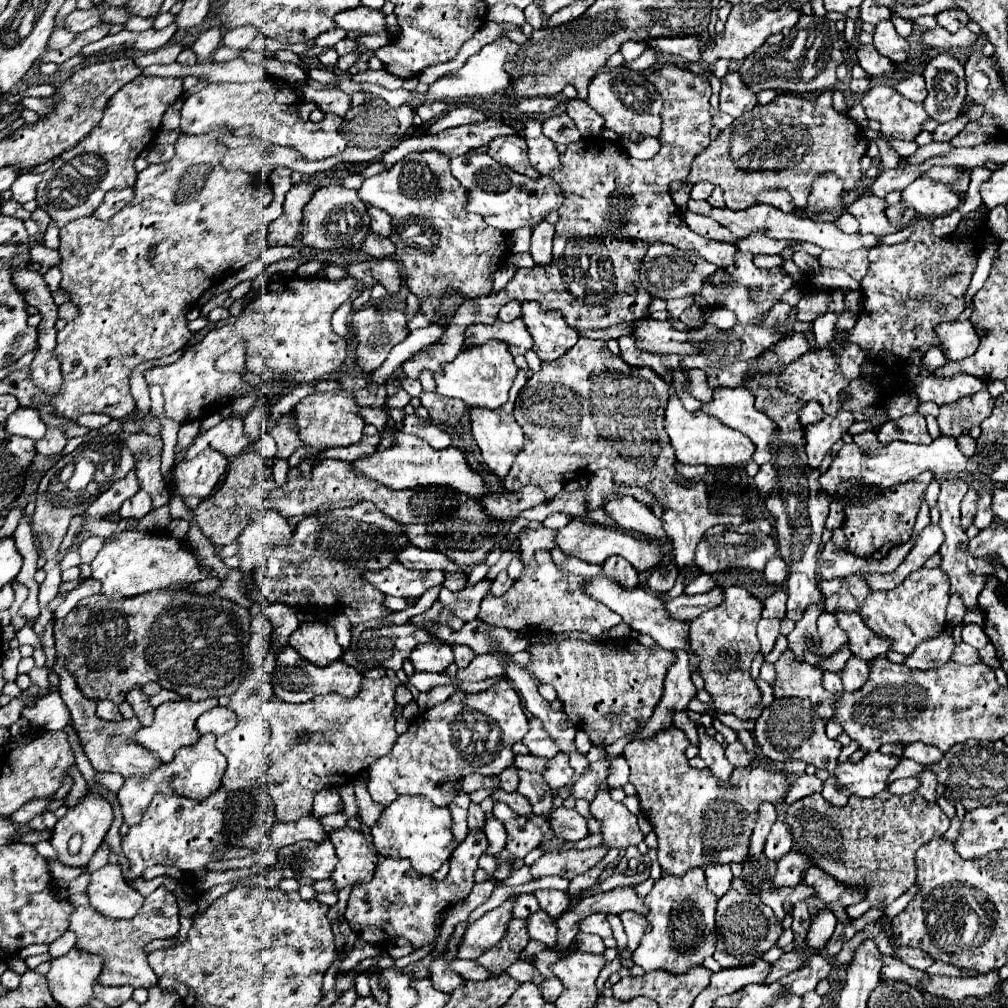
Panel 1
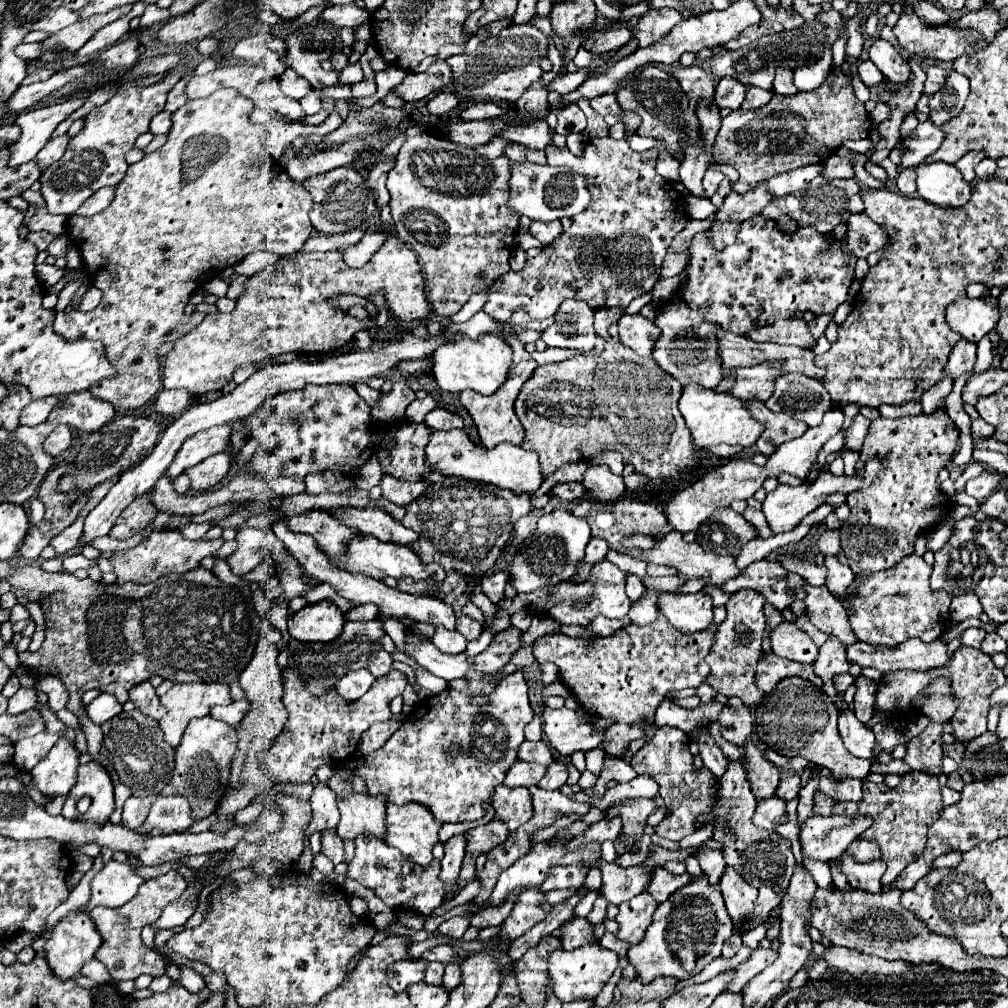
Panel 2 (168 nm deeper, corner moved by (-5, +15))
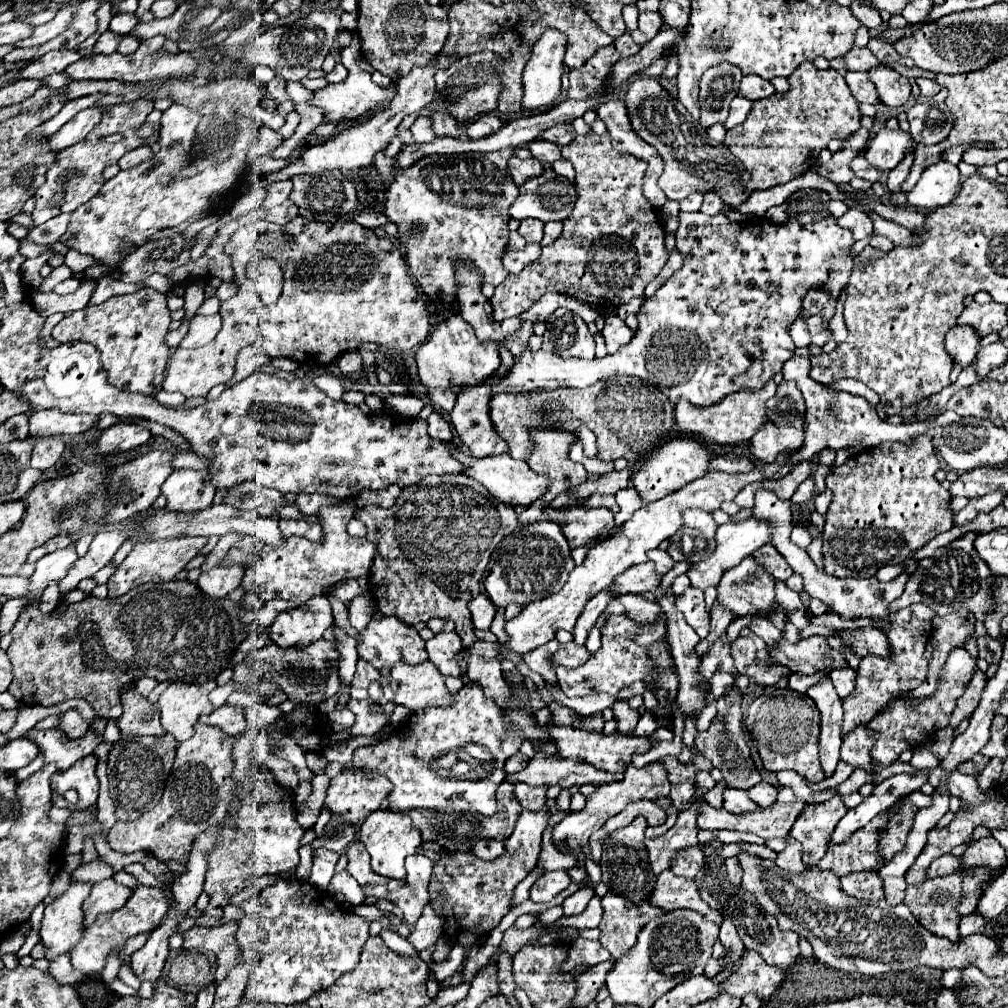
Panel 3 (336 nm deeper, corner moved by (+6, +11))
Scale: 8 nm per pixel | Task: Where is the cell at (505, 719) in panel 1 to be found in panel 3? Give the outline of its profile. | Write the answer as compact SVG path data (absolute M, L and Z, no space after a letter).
M480 685L463 687L451 707L427 707L413 713L405 729L383 743L359 747L353 767L385 775L393 783L389 805L397 809L455 807L481 815L495 813L495 791L505 781L505 761L519 753L521 737L507 729L503 709L485 697Z

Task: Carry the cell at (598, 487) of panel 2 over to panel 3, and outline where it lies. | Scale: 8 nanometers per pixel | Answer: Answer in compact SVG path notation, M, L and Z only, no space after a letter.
M533 429L533 441L535 441L535 451L533 455L529 455L525 461L529 463L529 467L535 471L535 473L545 473L553 479L553 487L549 489L549 493L539 499L537 503L533 503L527 511L523 511L519 515L519 523L531 523L531 521L539 521L543 519L543 513L541 513L541 507L539 505L545 505L547 501L555 499L555 495L567 491L569 487L575 487L575 485L581 485L583 481L587 481L587 471L583 465L579 463L573 463L568 457L568 452L571 443L577 441L577 433L569 433L569 431L557 431L557 429Z

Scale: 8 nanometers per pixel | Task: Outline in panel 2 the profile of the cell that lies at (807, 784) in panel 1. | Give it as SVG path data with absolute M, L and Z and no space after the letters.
M792 773L788 777L782 777L780 779L780 785L776 789L776 795L784 801L792 801L798 797L798 791L800 791L800 775L798 773Z

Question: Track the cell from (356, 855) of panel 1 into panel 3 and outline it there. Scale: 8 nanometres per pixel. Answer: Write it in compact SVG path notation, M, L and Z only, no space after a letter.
M345 767L343 773L339 773L337 777L331 779L325 803L329 805L333 815L343 815L345 821L361 823L369 813L379 809L381 801L389 795L389 789L393 789L393 787L389 785L387 777L365 777L365 773L357 773L357 769L353 769L353 767Z

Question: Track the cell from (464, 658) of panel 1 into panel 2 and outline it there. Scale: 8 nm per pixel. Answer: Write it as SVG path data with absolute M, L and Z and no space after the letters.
M438 477L436 483L432 483L424 495L414 499L406 507L406 517L402 519L402 525L420 533L420 539L416 543L410 543L410 547L426 563L428 561L440 563L446 569L446 579L436 583L432 579L414 581L406 577L398 581L398 589L408 591L412 595L422 595L430 591L432 595L446 597L446 603L450 603L458 615L458 633L464 635L466 641L478 639L482 633L482 625L460 611L460 607L468 601L472 593L472 587L468 587L460 575L490 573L492 567L498 563L498 557L502 555L504 547L514 535L512 531L514 521L518 521L522 515L528 515L530 509L532 505L526 493L516 495L478 481L466 481L458 477L442 477L442 479Z

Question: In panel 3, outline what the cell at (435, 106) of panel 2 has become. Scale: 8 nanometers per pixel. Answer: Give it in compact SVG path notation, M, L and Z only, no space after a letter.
M433 113L433 131L439 137L457 137L457 139L467 139L467 133L463 127L455 125L455 119L449 113Z

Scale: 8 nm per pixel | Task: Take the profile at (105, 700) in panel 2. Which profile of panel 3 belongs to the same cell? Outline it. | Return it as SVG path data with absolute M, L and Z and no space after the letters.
M69 709L61 715L61 721L55 729L61 731L63 737L69 737L69 741L73 741L73 739L79 739L85 735L85 731L89 729L89 723L79 715L79 711Z

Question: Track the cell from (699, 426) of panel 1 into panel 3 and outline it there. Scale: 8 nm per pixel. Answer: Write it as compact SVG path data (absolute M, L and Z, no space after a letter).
M771 379L767 384L753 393L753 391L741 391L725 397L721 403L711 407L695 407L685 399L679 399L675 405L675 425L679 431L687 435L699 435L705 441L711 441L713 445L743 445L751 441L751 437L765 425L765 401L771 398L777 389L777 385Z

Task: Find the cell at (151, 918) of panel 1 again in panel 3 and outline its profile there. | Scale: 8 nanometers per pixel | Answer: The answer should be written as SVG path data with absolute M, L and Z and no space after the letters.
M145 885L135 887L131 899L125 903L123 909L113 911L113 913L99 915L97 921L83 931L83 937L81 937L79 945L75 945L69 951L69 957L71 957L73 967L79 969L85 975L101 975L101 971L105 967L107 955L111 951L117 951L119 953L129 937L139 935L139 933L145 933L145 931L153 931L157 925L161 925L163 915L167 913L167 907L169 907L169 901L167 901L167 897L165 897L165 893L161 889L145 887Z

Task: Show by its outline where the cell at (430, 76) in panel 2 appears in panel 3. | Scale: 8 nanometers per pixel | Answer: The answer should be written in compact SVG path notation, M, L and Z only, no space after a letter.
M358 32L353 33L351 45L341 51L341 59L349 71L347 79L341 81L341 83L331 83L331 85L325 85L323 89L315 91L313 93L313 99L311 99L311 105L313 107L319 107L323 109L323 115L327 117L327 121L331 123L337 123L337 121L355 121L359 117L365 115L365 111L371 111L373 107L381 107L381 105L387 105L393 97L395 97L395 87L391 85L389 89L381 89L379 85L375 85L371 81L371 75L365 73L361 67L359 67L358 60L361 57L361 42L357 37Z

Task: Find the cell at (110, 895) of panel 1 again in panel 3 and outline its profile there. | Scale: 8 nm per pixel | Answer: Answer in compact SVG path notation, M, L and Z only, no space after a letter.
M105 879L101 883L95 883L91 889L91 895L85 899L83 903L83 927L89 927L99 913L109 913L109 911L117 911L121 909L127 899L131 897L131 889L125 885L115 883L113 879Z

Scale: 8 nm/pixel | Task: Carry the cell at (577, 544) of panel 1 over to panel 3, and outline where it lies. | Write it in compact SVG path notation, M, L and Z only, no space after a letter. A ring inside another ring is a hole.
M745 557L735 569L729 569L717 585L719 601L737 617L755 613L767 617L775 611L773 581L773 575L767 573L753 557ZM749 575L753 575L753 581L747 581Z

